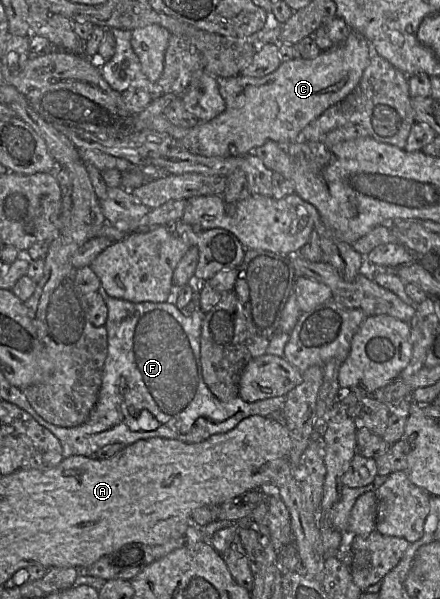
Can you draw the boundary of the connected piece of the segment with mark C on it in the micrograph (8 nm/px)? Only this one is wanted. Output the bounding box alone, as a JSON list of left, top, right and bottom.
[181,31,372,158]

